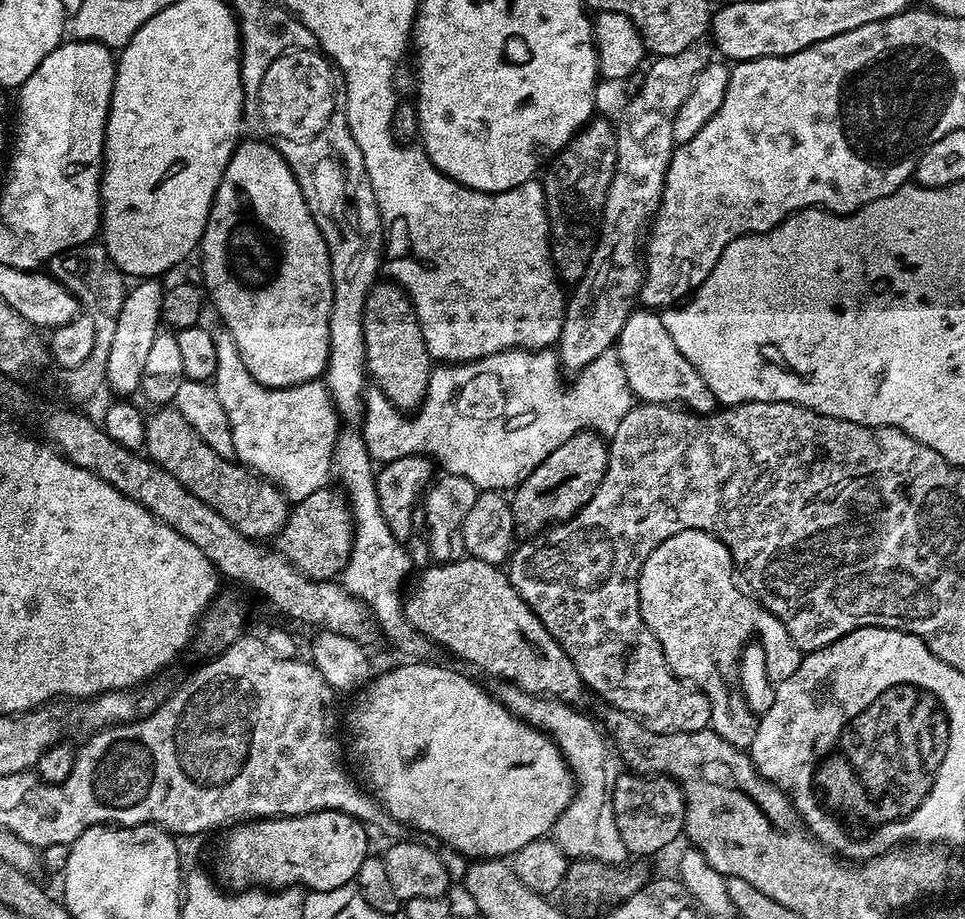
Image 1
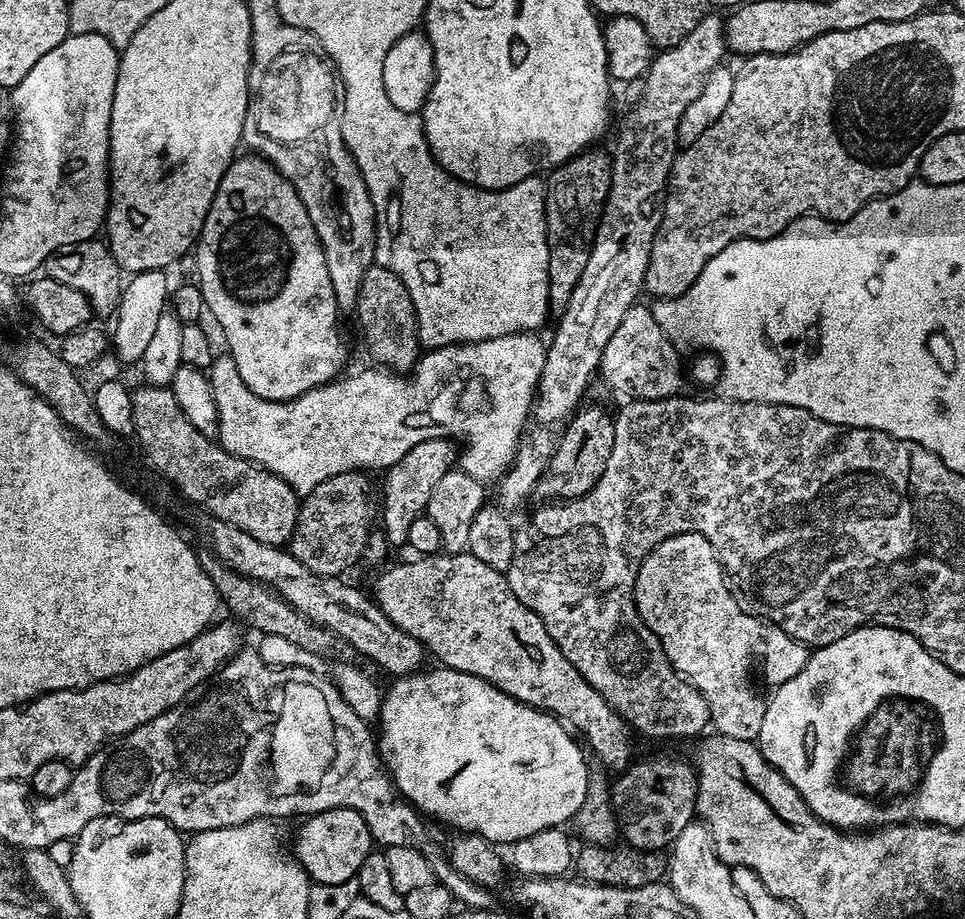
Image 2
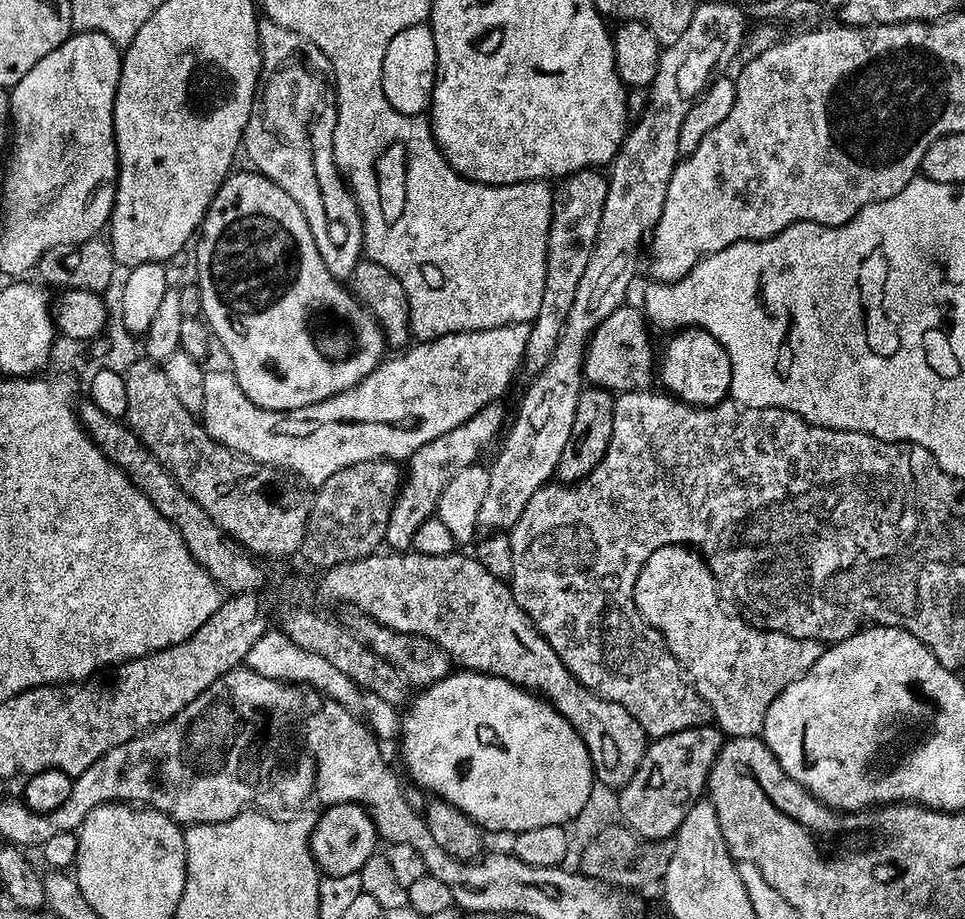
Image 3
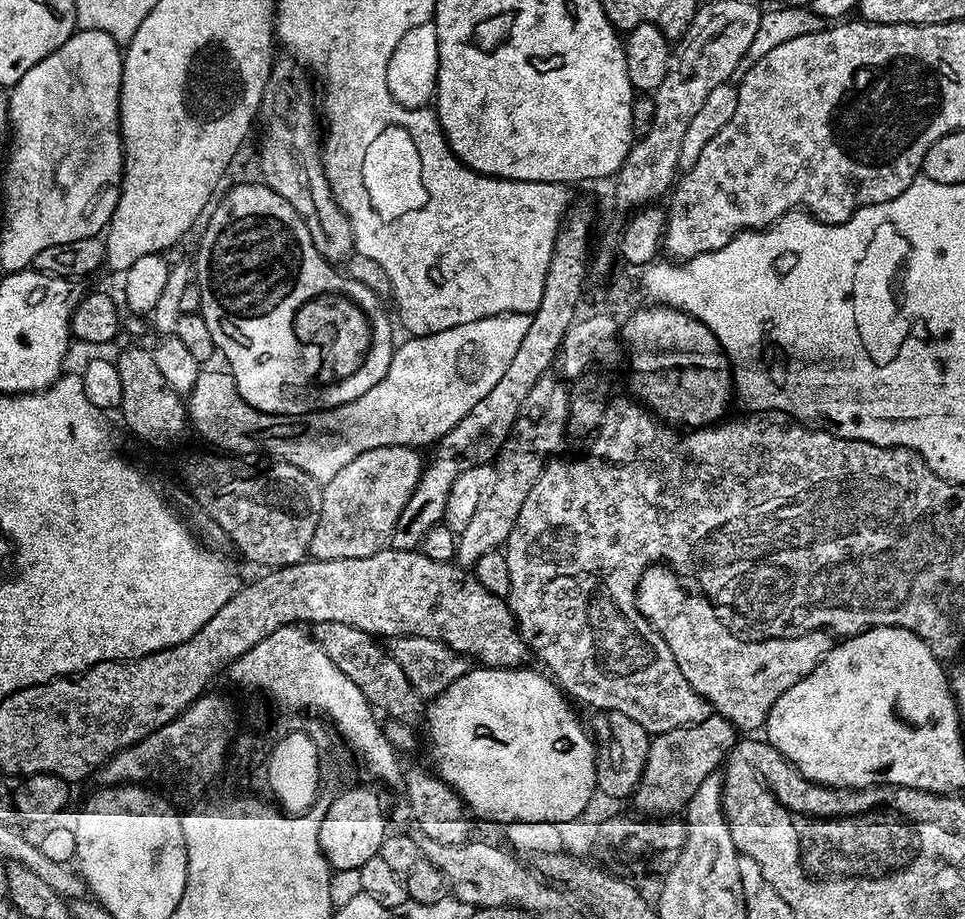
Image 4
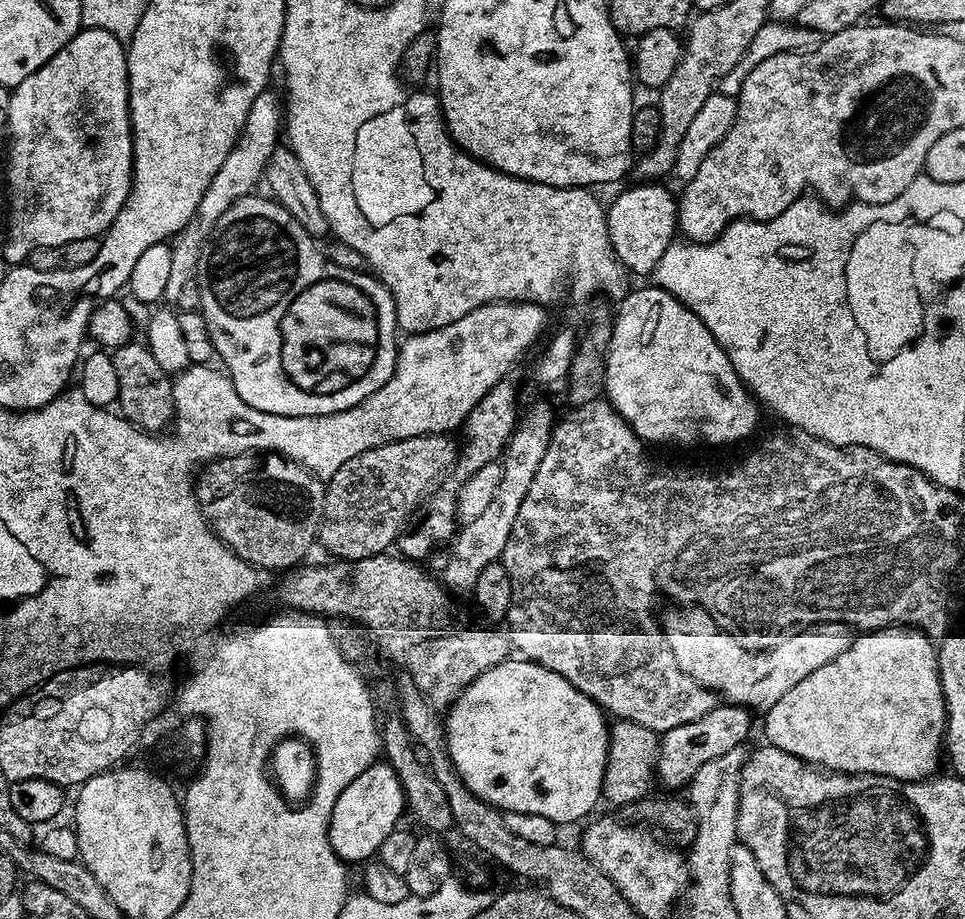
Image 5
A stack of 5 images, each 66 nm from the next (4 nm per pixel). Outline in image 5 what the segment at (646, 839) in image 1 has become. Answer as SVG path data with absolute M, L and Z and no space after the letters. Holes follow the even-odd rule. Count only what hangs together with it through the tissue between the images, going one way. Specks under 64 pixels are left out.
M727 702L717 703L710 714L702 714L694 722L686 722L686 726L674 726L674 730L660 736L660 749L656 759L655 779L660 780L668 788L687 789L694 774L710 758L718 758L726 754L726 750L734 750L745 743L744 739L752 732L753 713L749 709Z

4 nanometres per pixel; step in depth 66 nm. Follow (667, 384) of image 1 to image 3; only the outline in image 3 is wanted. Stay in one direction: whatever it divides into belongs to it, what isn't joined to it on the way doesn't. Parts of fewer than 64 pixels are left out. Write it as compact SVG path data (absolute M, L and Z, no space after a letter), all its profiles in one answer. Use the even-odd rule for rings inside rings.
M621 306L592 332L584 354L584 379L589 385L608 389L613 394L648 390L658 372L658 352L652 349L649 321L639 307Z

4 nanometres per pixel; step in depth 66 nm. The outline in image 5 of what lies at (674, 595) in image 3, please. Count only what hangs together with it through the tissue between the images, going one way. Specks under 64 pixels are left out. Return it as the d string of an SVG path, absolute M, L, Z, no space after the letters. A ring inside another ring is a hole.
M668 606L662 619L662 631L678 666L694 683L715 692L721 701L737 704L756 714L763 714L786 694L798 686L806 674L814 674L826 662L834 662L838 654L852 645L853 629L846 624L812 624L777 639L771 648L751 652L743 648L731 631L717 624L705 608L699 606Z

